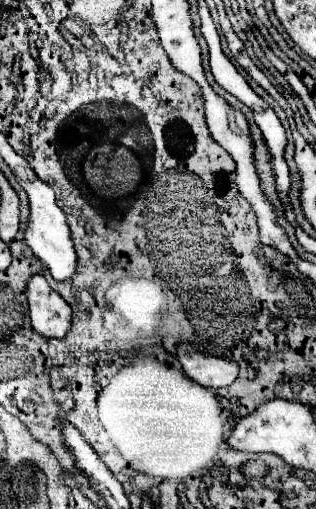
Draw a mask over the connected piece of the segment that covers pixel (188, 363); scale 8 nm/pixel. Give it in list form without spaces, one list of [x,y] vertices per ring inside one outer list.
[[[188,344],[178,346],[178,360],[186,376],[202,386],[230,386],[238,376],[238,366],[234,364],[234,360],[200,354],[198,350],[192,350]]]

